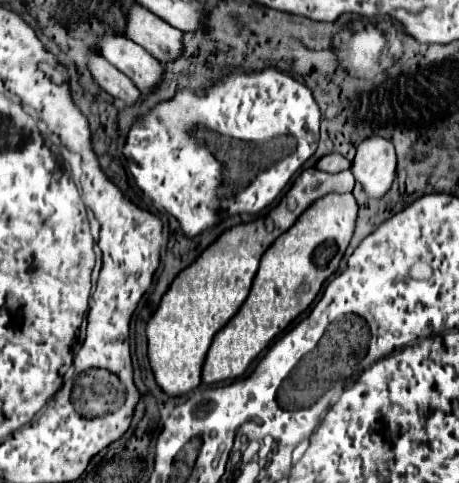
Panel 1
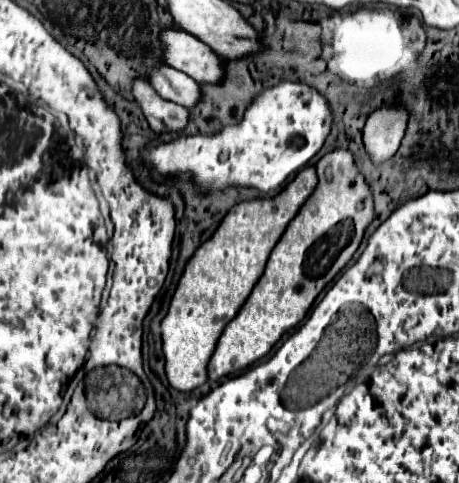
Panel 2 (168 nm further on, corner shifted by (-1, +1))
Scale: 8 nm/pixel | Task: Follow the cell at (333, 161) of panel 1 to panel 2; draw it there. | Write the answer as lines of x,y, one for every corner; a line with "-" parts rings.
344,149
326,153
316,163
316,171
320,179
316,191
290,221
282,239
272,249
266,269
250,297
218,339
216,351
208,363
210,381
242,371
264,357
288,329
297,327
307,317
320,291
340,273
358,249
374,217
374,209
370,189
356,171
352,153

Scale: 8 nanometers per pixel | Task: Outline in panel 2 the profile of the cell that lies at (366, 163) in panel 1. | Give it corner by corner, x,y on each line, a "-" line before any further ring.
388,105
380,107
368,117
362,131
362,139
364,151
374,165
382,165
396,155
400,141
404,137
406,119
408,111
404,107
388,107

